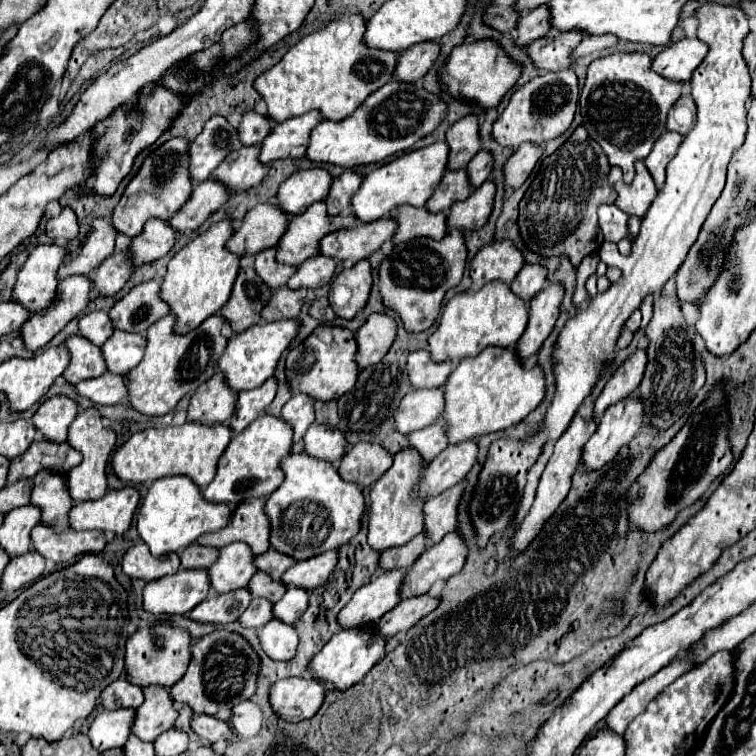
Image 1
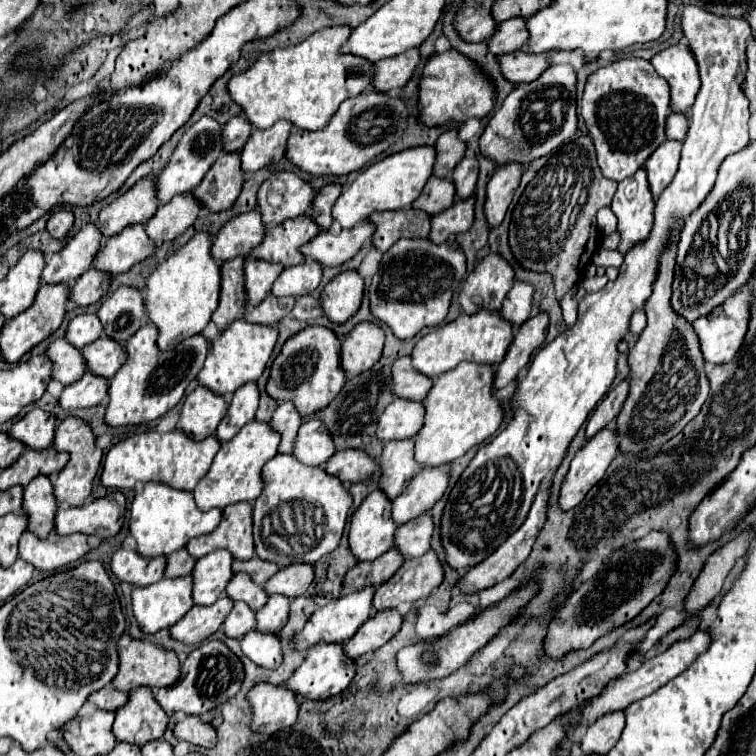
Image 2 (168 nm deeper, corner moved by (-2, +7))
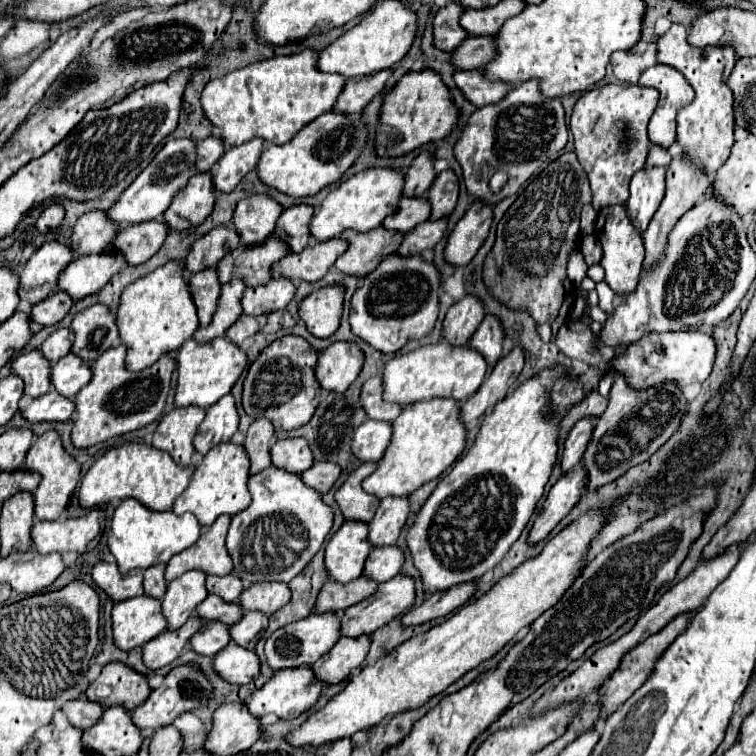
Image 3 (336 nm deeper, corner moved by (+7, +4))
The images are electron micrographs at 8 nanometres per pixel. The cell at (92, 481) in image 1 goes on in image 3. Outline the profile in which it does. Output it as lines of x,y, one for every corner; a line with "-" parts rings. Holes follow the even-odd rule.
46,431
44,435
40,435
30,445
30,451
26,455
24,465
26,465
28,471
36,471
36,473
42,475
40,485
32,493
32,497
34,497
34,515
40,521
56,521
56,519
60,519
64,515
66,507
68,507
68,501
70,501
78,481
80,481
80,465
76,463
74,457
70,457
64,451
58,433
56,431

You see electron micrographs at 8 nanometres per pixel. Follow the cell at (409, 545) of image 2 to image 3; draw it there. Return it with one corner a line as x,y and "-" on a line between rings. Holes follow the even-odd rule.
394,545
392,547
380,547
380,549
372,551
370,557
366,559
362,575
372,579
372,581
384,583
400,573
402,563
404,563
404,555
398,547
394,547

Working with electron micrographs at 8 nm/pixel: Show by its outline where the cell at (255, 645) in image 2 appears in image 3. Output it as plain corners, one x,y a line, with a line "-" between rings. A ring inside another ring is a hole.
230,643
214,657
214,671
226,683
248,685
260,675
260,661
254,651

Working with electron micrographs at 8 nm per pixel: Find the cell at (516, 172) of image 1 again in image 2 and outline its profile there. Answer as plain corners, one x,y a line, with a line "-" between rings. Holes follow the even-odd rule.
503,166
503,170
495,170
493,178
487,184
487,202
485,202
485,214
487,222
491,226
499,226
509,204
513,198
513,192
517,190
521,176
525,168
523,166

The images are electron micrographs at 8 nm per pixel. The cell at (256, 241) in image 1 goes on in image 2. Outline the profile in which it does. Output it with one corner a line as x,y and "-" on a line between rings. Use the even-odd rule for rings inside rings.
251,210
239,214
237,218
229,220
213,240
211,254
217,260
231,260
237,256
247,256
259,242
263,242
267,228
263,226
259,210

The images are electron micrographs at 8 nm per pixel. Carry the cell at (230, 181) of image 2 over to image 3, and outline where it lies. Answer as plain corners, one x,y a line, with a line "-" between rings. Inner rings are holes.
196,173
186,183
186,189
174,197
170,209
164,213
164,221
172,231
184,231
200,225
214,209
214,189
210,173

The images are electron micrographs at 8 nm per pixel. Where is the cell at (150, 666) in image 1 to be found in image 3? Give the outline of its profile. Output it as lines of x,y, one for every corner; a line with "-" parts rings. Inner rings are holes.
108,663
102,667
100,677
86,689
88,701
96,701
102,707
122,705
128,711
142,705
148,695
148,677
136,673
124,663

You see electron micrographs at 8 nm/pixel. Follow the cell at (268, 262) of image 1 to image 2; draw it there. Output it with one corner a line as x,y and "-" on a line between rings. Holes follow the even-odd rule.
251,262
245,264
245,290
247,290
247,304
255,306
259,304
271,290
275,278
285,270
285,266
273,264
273,262

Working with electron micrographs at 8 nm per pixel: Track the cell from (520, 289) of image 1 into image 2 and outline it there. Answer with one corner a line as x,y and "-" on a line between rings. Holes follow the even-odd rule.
517,280
511,288
511,292
507,294
507,298
503,300
501,306
501,316
507,318
509,322
513,322
515,326
521,326
533,308
533,294
535,294
535,286
531,282
521,282

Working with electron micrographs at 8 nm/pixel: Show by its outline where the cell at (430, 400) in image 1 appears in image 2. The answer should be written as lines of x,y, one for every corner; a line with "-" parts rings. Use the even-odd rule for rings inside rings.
395,398
379,418
377,438
383,442
411,438
423,424
423,402
407,402
407,398

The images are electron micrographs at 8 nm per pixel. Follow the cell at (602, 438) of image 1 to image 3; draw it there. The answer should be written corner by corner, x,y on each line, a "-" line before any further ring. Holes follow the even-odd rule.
572,469
554,483
548,497
540,505
538,517
528,535
528,545
536,545
550,535
550,531
560,523
560,519
564,519
570,513
570,509
578,503
584,485
586,485
584,469

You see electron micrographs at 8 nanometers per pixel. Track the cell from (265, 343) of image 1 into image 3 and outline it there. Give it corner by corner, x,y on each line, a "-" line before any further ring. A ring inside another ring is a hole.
216,337
208,345
198,345
196,341
186,341
178,351
178,383
174,395
174,407
196,405
208,409
220,397
230,393
232,385
238,381
246,367
246,353
230,343
226,337

